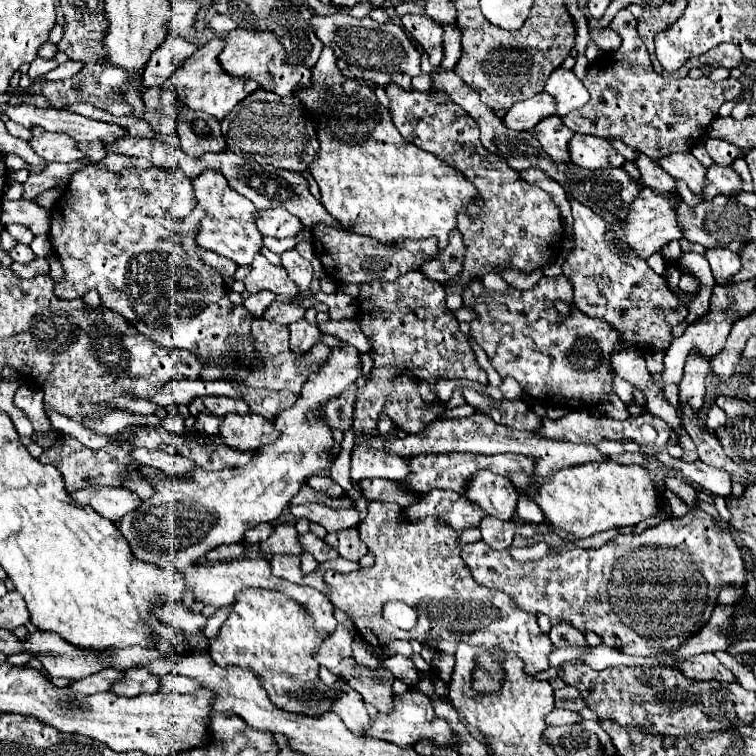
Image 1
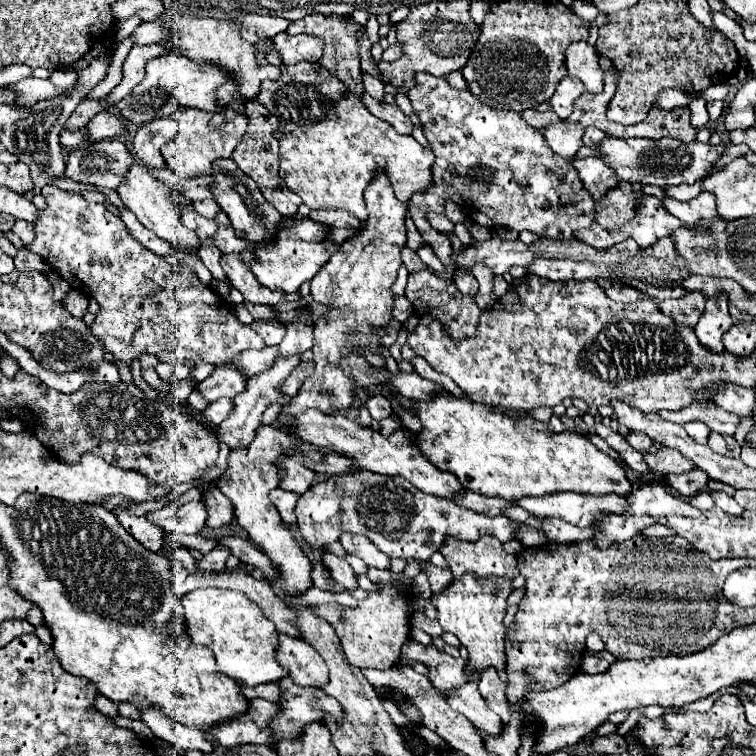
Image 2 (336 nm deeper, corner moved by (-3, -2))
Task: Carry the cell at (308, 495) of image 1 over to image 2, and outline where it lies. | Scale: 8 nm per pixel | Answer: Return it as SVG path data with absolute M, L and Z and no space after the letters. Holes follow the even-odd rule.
M369 470L331 476L317 482L301 494L295 516L303 540L313 548L325 548L327 544L337 542L343 532L351 532L367 536L391 558L429 560L449 538L465 542L477 542L487 534L495 536L499 542L515 538L515 522L507 516L489 518L457 506L453 500L425 494L399 476L383 476Z

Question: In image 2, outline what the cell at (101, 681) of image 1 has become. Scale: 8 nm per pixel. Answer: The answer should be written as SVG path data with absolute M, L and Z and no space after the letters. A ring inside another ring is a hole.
M143 708L141 720L151 728L151 732L157 738L167 740L179 750L199 750L203 754L211 754L213 746L205 740L203 732L195 732L187 726L181 726L179 722L165 716L159 708Z

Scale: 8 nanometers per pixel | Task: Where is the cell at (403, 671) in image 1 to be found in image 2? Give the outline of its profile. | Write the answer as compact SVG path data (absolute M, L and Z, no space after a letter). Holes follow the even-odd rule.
M467 682L459 692L443 692L449 700L449 704L463 712L481 732L487 732L489 736L499 736L503 732L503 722L501 718L491 712L485 704L485 700L479 696L477 684Z

